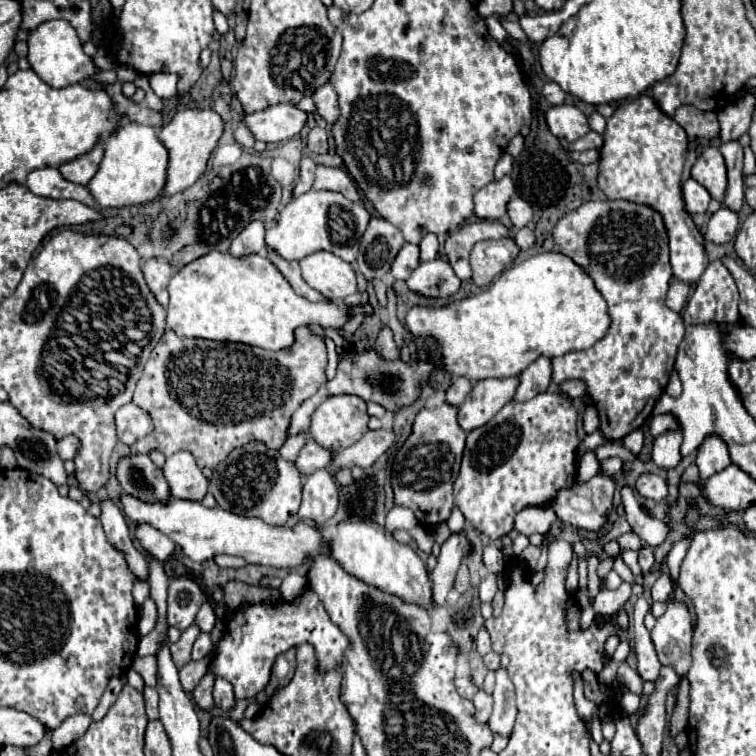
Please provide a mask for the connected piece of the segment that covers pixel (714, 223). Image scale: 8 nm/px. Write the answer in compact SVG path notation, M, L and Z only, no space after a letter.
M719 208L707 222L705 240L713 244L731 242L737 234L737 214L729 208Z

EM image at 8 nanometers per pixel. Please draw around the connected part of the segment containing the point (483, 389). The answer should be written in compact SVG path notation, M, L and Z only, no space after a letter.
M487 378L479 380L459 406L457 422L465 432L487 424L515 394L517 378Z

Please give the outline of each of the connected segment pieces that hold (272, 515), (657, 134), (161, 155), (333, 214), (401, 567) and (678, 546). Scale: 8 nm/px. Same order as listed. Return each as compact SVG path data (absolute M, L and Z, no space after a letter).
M249 442L247 446L233 450L227 460L217 464L213 478L209 480L209 492L223 510L239 516L259 516L271 526L283 526L289 516L299 510L301 474L295 464L283 460L277 450L265 448L263 442Z
M641 94L631 102L619 104L613 116L607 118L597 184L607 200L629 200L659 210L663 224L667 226L673 276L695 286L709 260L703 248L703 236L687 214L681 196L681 172L687 142L687 132L671 116L663 114L651 96Z
M123 122L105 140L103 160L99 164L97 174L89 180L87 190L101 208L125 208L153 202L159 198L165 186L167 162L169 154L151 126L143 126L137 122Z
M309 190L299 198L293 198L281 212L281 220L275 228L267 230L265 244L271 246L285 260L301 260L313 252L327 250L335 256L353 262L359 250L361 236L369 224L369 212L363 204L347 200L339 192Z
M339 522L337 536L329 540L331 556L351 576L419 606L431 606L431 580L419 554L405 544L399 544L391 532L377 522Z
M689 536L683 538L683 540L679 540L679 542L675 542L673 548L671 548L671 552L669 552L669 556L667 556L667 566L669 566L669 574L671 574L671 580L673 580L673 586L677 584L677 578L679 578L679 566L681 566L681 562L683 562L685 554L687 554L689 542L691 542Z

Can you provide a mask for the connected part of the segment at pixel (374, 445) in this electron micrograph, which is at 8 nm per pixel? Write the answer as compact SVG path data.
M369 430L367 434L363 434L359 442L333 454L329 472L335 476L335 472L341 468L353 468L353 466L369 468L393 444L393 440L395 436L391 430L375 430L375 432Z

